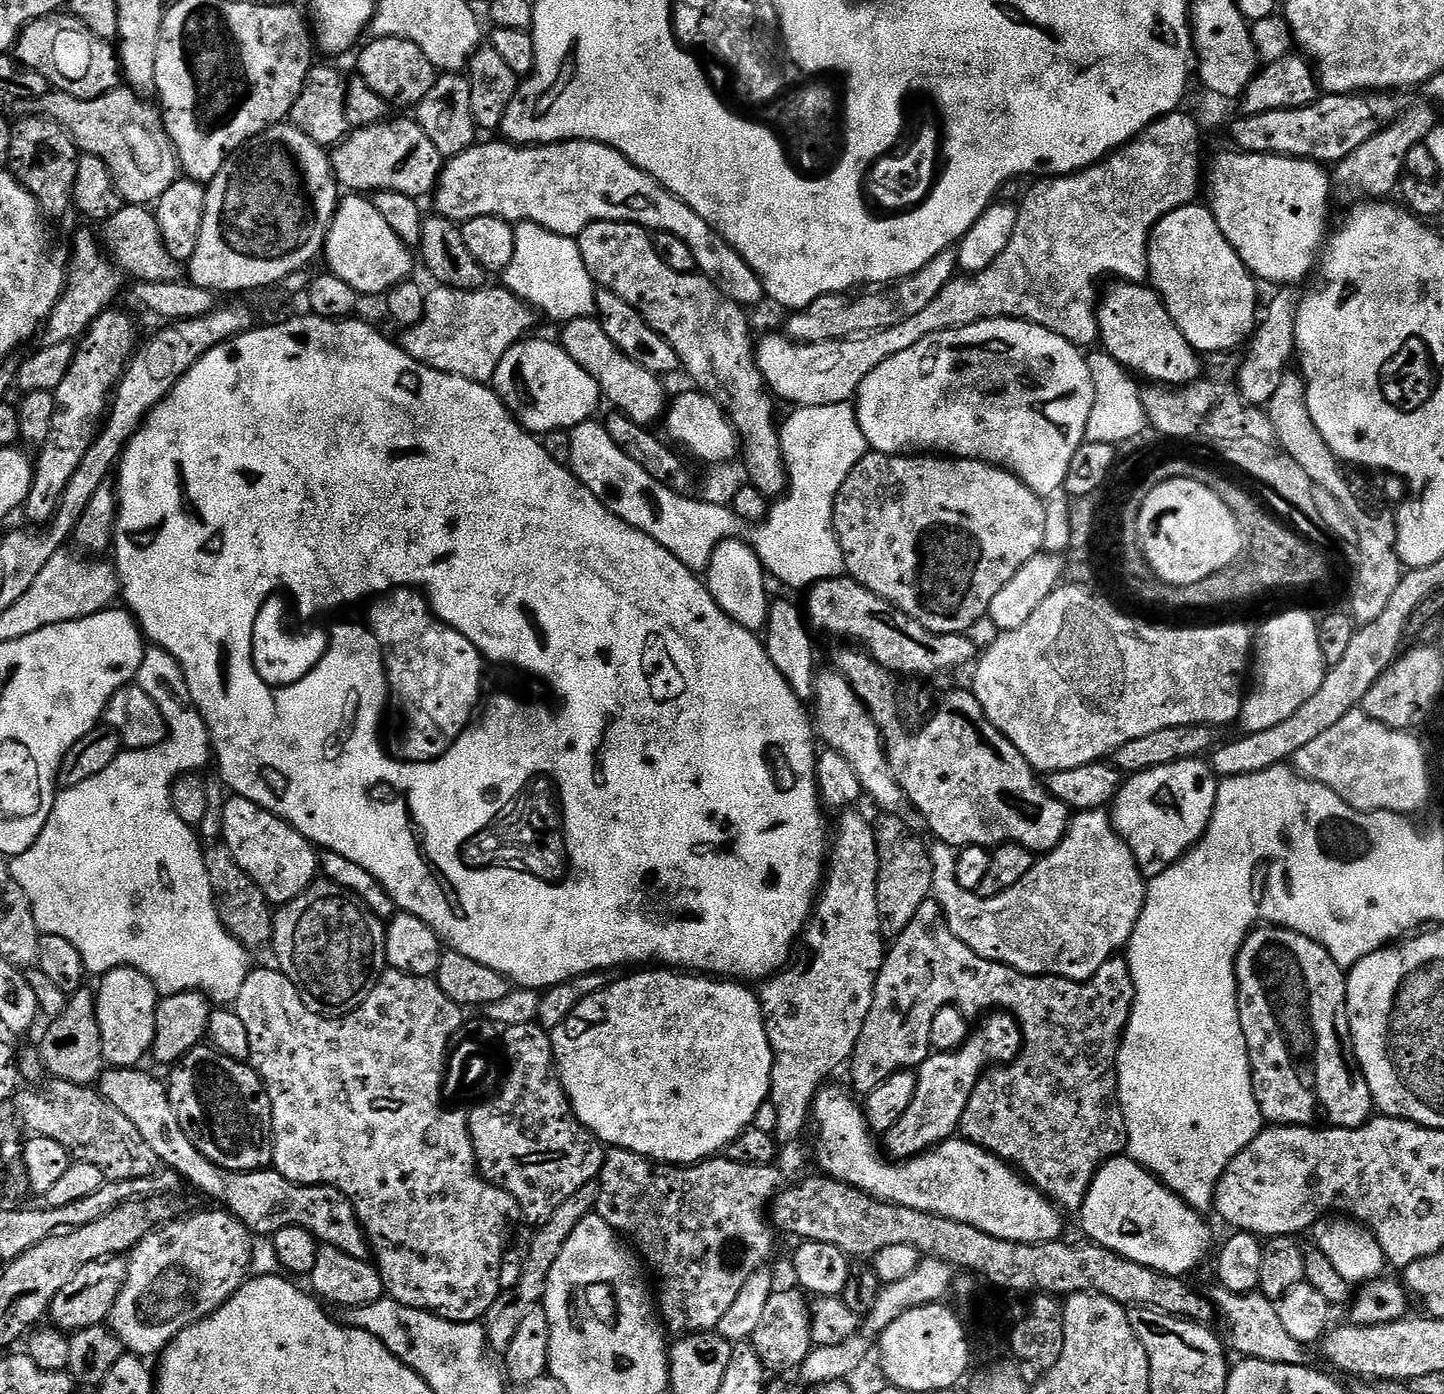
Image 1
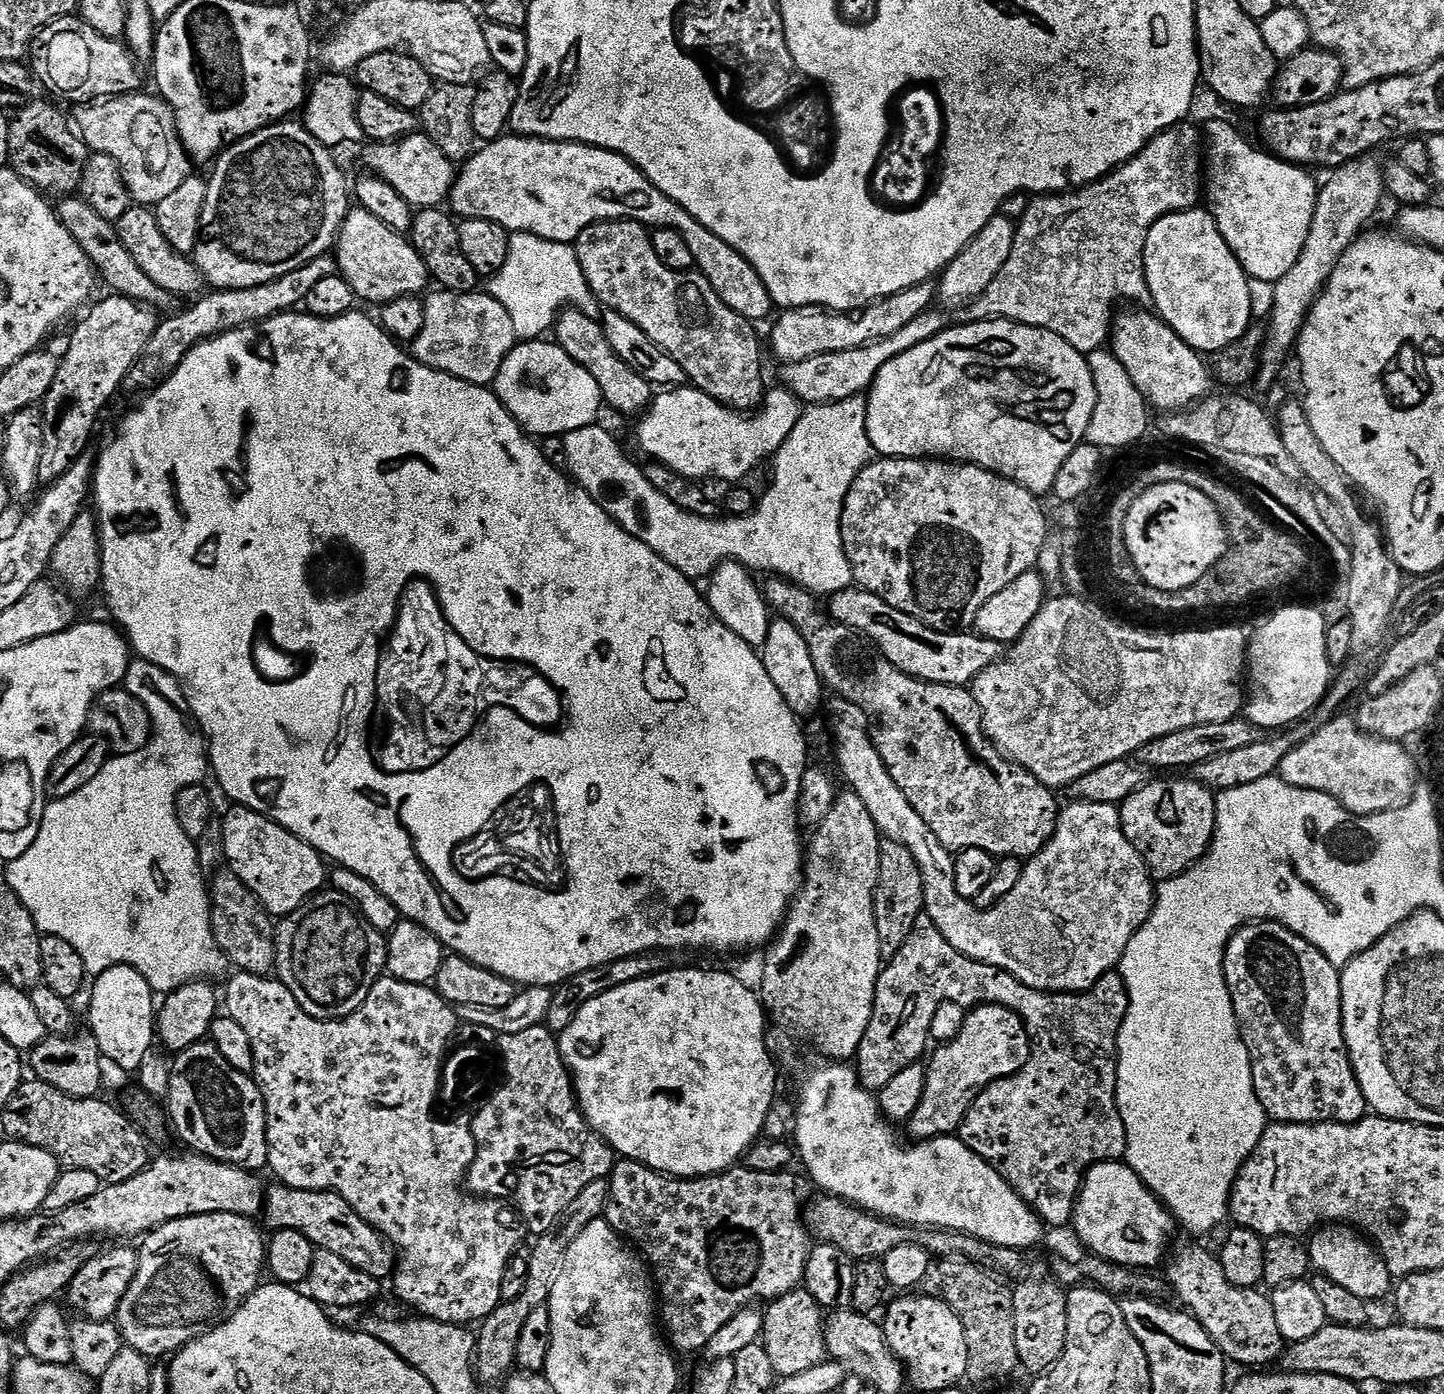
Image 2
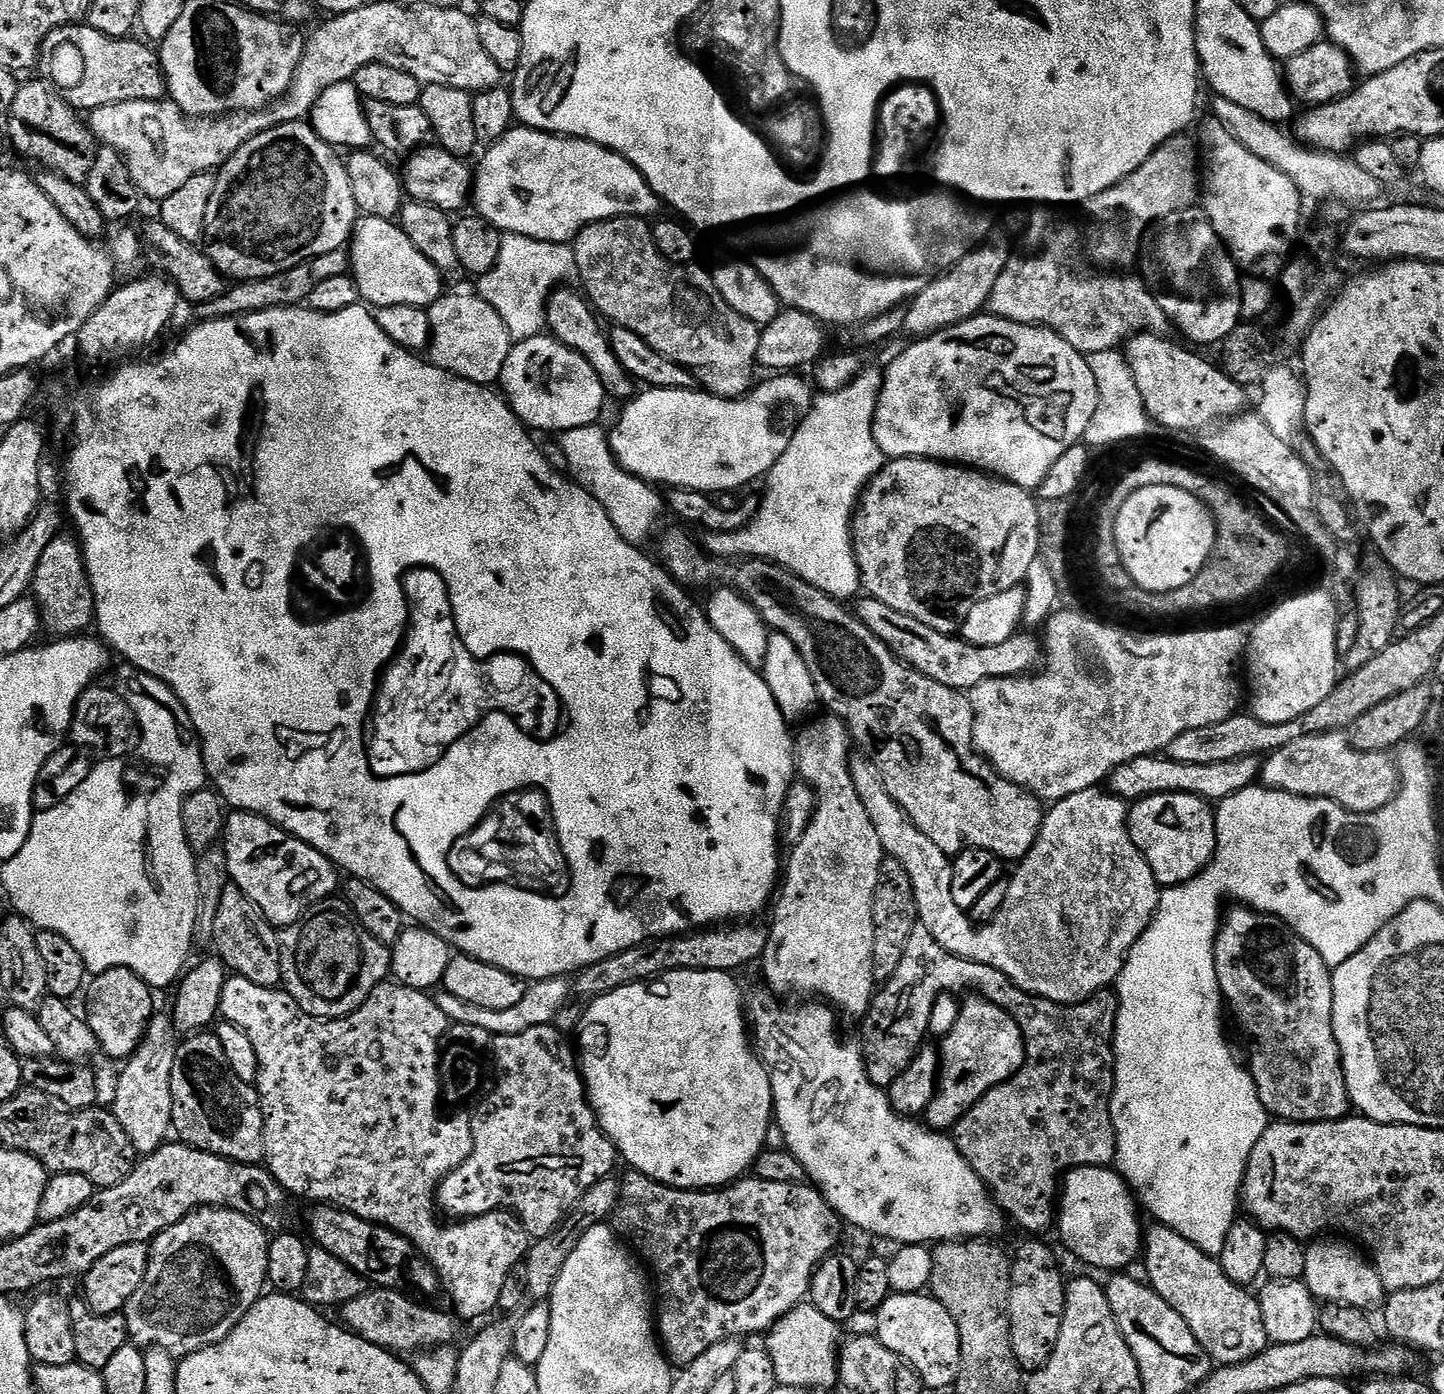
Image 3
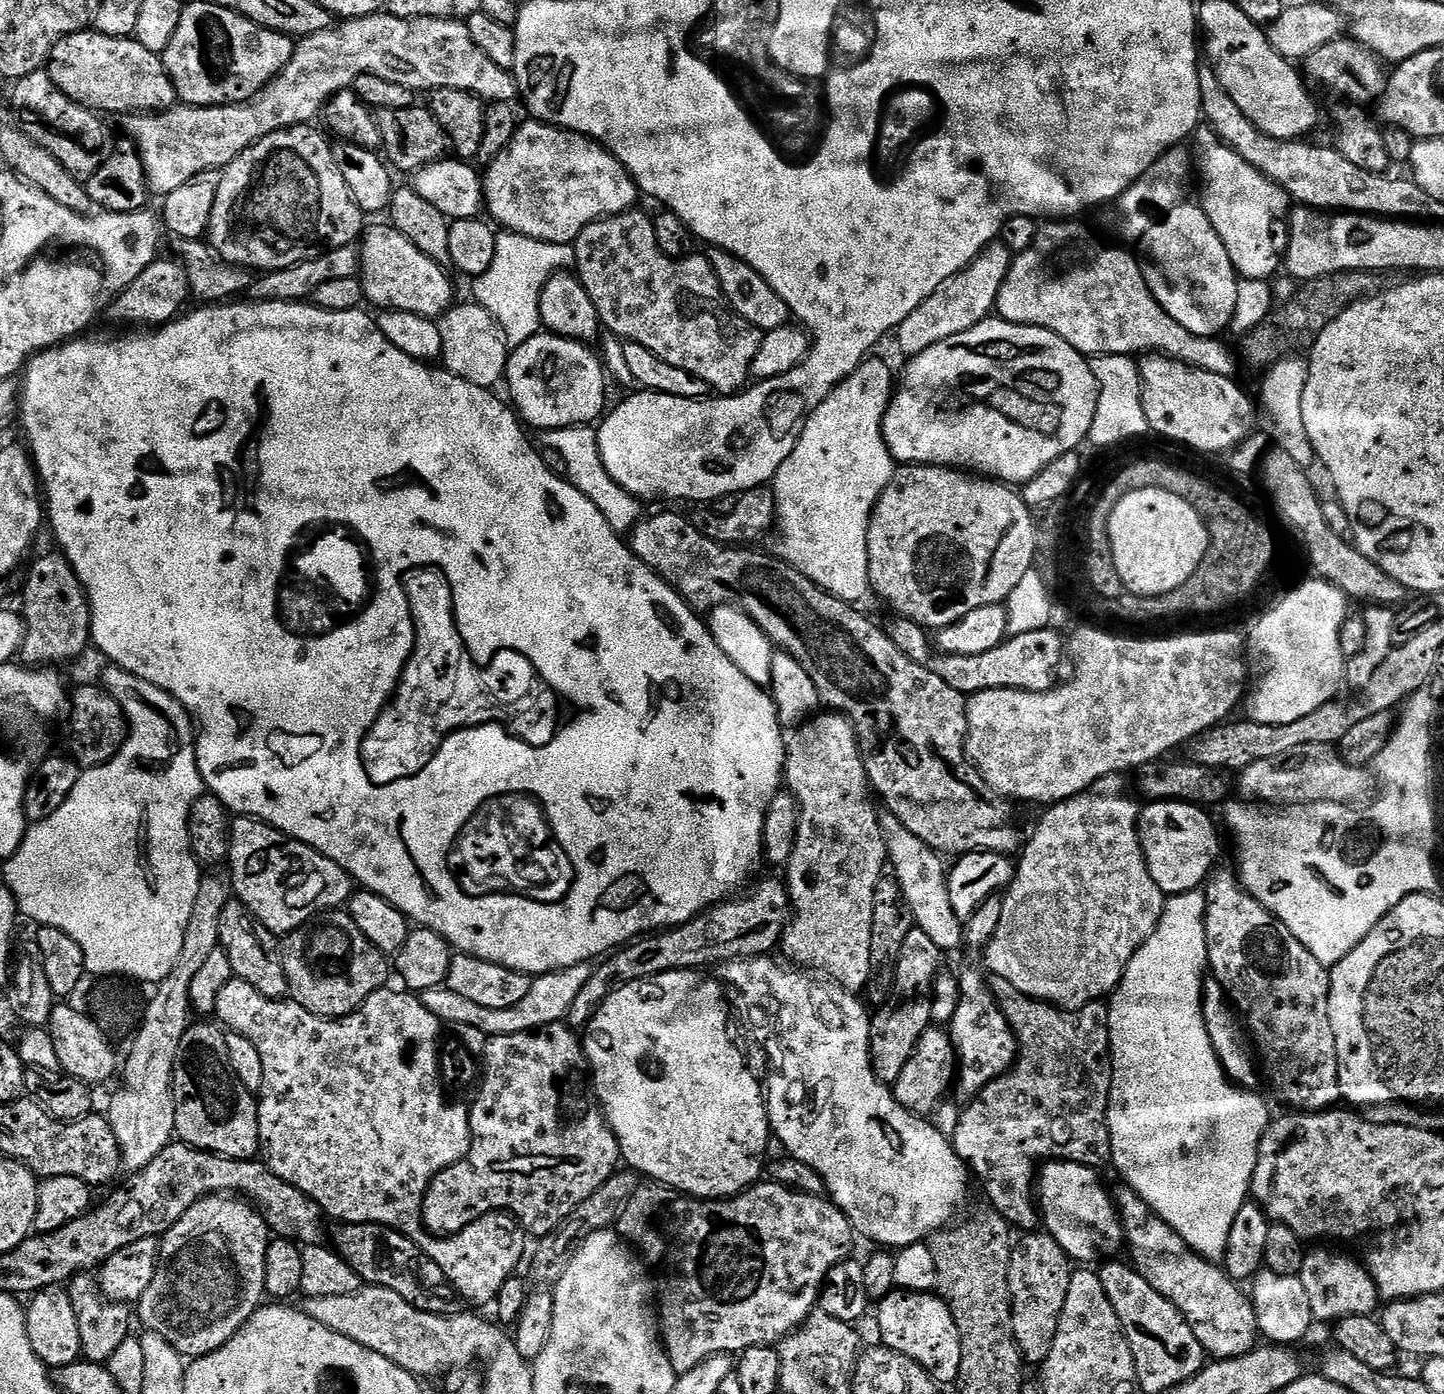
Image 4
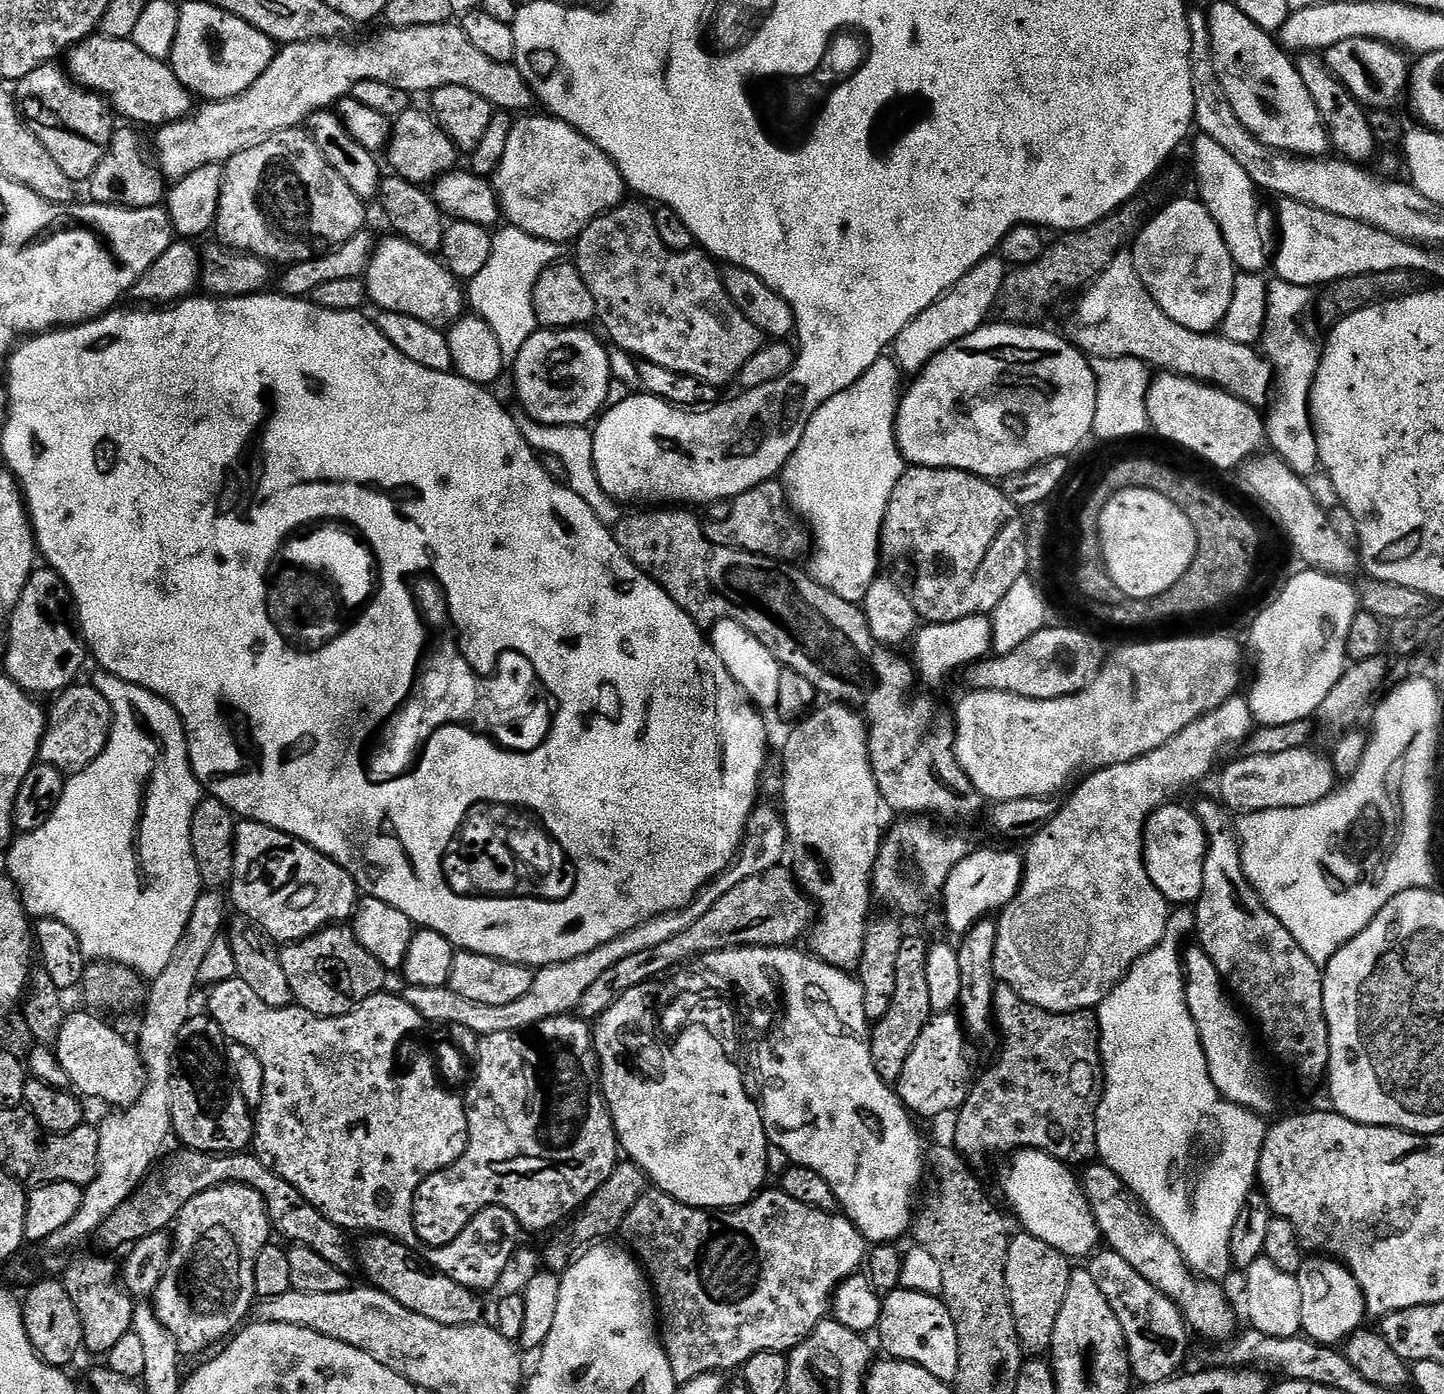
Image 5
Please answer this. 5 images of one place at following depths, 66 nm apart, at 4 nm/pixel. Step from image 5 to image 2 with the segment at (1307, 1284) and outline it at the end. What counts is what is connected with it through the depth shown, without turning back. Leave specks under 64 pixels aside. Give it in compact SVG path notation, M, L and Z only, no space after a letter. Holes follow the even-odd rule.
M1320 1226L1311 1233L1307 1245L1311 1267L1330 1282L1350 1290L1350 1294L1358 1294L1358 1298L1373 1302L1393 1291L1394 1278L1386 1262L1357 1229L1351 1226Z

